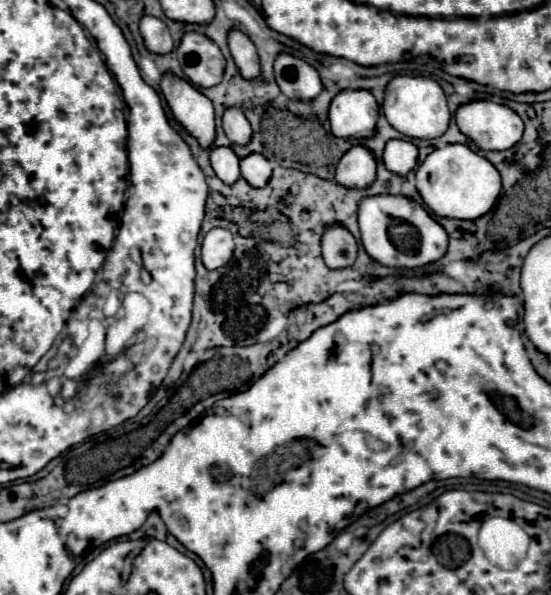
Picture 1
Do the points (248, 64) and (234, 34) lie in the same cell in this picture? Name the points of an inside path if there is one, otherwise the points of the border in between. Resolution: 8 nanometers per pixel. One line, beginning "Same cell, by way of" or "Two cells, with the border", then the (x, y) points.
Same cell, by way of (239, 49)

